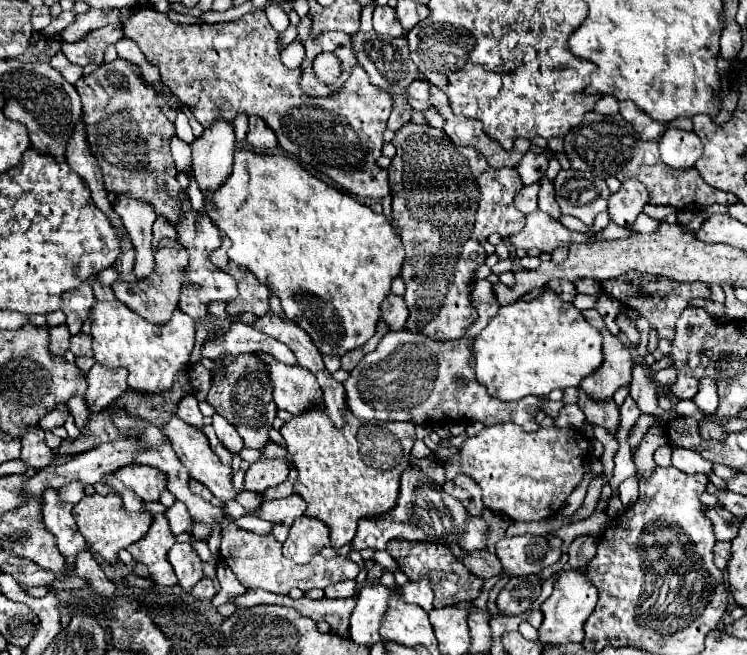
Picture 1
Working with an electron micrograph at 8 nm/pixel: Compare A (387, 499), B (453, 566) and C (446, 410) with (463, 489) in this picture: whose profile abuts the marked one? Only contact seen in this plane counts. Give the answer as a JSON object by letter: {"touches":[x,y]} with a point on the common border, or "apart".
{"A":"apart","B":"apart","C":"apart"}

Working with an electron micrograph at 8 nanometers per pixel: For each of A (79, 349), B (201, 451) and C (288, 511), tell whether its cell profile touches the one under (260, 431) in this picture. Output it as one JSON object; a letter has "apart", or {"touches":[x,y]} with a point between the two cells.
{"A":"apart","B":"apart","C":"apart"}

